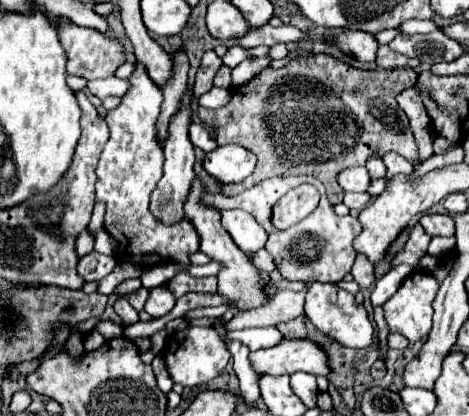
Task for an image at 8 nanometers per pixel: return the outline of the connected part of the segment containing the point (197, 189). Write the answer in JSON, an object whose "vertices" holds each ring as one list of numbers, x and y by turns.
{"vertices":[[194,180,190,194,188,194,188,202,184,206,188,220,192,222,192,226,196,226,196,232,200,234,200,252,204,252,206,256,210,256,214,262,218,262,222,266,222,270,218,272,218,292,236,300,238,308,256,308,260,304,264,304,266,300,266,292,262,288,262,280,260,274,252,268,252,264,248,262,248,258,242,254,242,250,238,250,238,246,232,242,232,238,228,236,228,232,222,228,220,224,220,212,200,204,200,196,204,194,202,182]]}

